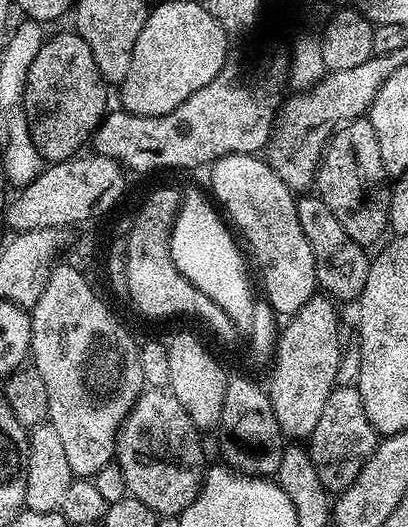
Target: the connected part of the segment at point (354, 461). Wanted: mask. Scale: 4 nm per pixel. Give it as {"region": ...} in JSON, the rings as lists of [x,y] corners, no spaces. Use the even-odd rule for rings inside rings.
{"region":[[[337,384],[326,398],[326,408],[314,426],[312,436],[307,438],[306,450],[318,471],[322,487],[329,494],[339,495],[351,486],[362,471],[362,467],[374,455],[378,444],[378,434],[372,428],[366,415],[366,407],[362,407],[362,395],[355,384]]]}

